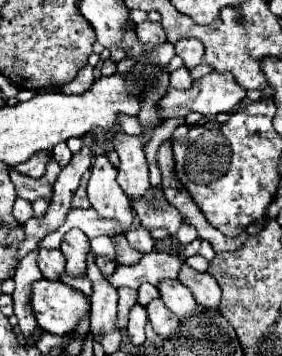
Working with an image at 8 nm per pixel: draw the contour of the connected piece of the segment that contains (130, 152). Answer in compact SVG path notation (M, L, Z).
M117 134L113 144L115 152L121 158L119 176L117 176L119 186L131 200L145 196L149 190L149 168L143 152L145 140L127 134Z

